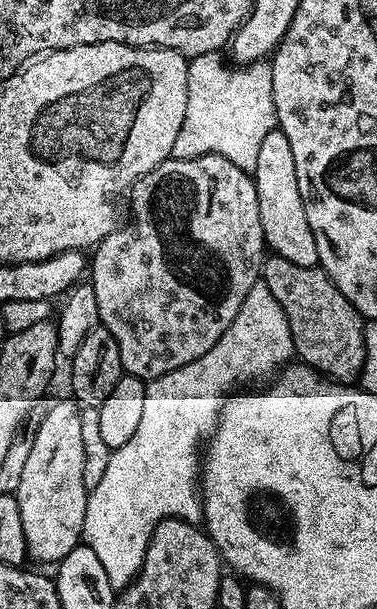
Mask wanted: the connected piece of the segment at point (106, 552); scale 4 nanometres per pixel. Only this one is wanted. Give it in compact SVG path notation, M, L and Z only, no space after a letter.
M261 281L246 293L238 317L230 321L230 329L222 333L210 353L202 353L198 361L190 361L190 365L182 365L182 369L174 369L147 384L138 430L126 445L113 450L102 481L88 492L82 543L94 549L113 588L123 589L136 578L148 542L162 520L201 522L198 488L202 448L216 429L220 410L233 392L247 388L247 383L275 376L293 355L286 313L282 313L282 305Z

